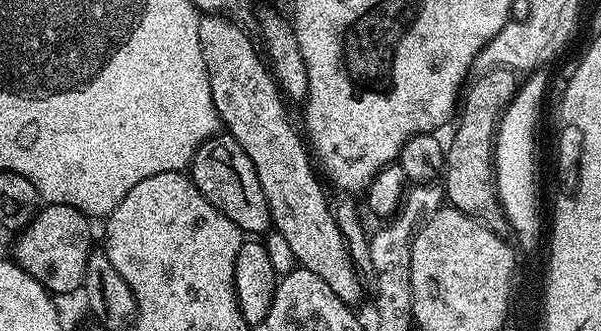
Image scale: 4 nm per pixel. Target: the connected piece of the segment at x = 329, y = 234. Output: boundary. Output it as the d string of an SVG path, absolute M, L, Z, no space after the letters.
M200 16L197 35L203 44L209 87L222 128L235 137L245 155L249 155L269 203L274 232L289 243L289 251L302 268L329 283L337 299L346 305L358 306L363 297L361 274L349 255L341 227L337 227L332 202L327 202L319 186L320 174L313 164L312 154L283 106L285 97L268 62L261 53L259 58L250 35L230 16Z

